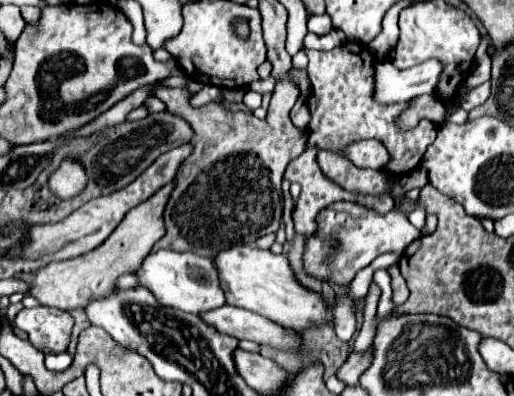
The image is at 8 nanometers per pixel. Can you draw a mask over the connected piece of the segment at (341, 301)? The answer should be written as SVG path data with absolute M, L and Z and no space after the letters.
M236 245L226 251L220 251L214 263L218 267L220 285L226 293L228 305L254 311L274 323L280 323L284 327L298 329L298 331L330 325L340 341L350 341L356 333L358 301L364 299L368 293L366 284L372 282L376 270L398 263L399 258L398 254L392 252L379 255L368 267L358 272L352 283L346 287L346 295L334 297L334 301L326 301L322 293L302 287L284 255L274 255L270 251L262 251L250 245Z

